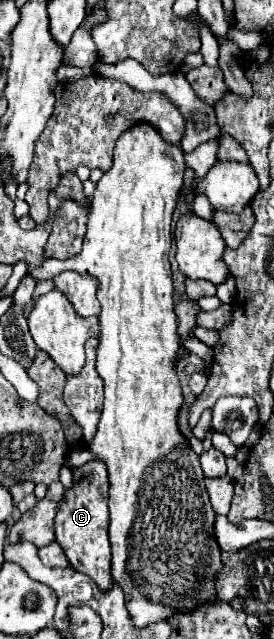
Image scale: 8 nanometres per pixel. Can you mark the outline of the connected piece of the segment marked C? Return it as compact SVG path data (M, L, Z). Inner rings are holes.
M99 460L87 462L81 468L73 470L73 486L65 490L55 516L55 540L65 550L71 566L87 574L101 590L109 590L113 584L111 578L111 546L109 546L109 482L105 464Z

